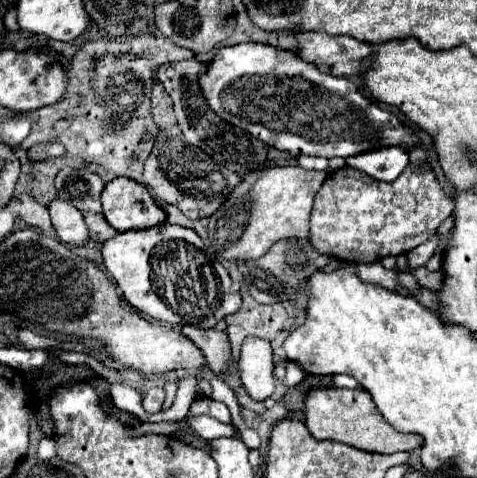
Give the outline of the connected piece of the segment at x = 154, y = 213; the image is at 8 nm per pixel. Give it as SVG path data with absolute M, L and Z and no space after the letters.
M117 177L105 185L101 203L103 217L119 233L149 229L167 221L165 211L153 201L147 187L127 177Z

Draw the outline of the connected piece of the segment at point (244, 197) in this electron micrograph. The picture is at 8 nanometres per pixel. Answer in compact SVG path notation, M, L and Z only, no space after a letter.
M277 165L251 171L233 187L225 203L209 217L209 241L225 259L257 259L279 239L309 237L309 213L325 171L305 171L299 165Z

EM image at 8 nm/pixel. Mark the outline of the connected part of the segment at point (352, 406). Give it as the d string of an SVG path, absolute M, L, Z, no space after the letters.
M325 387L309 393L305 401L305 425L315 439L331 439L345 445L351 445L361 451L371 453L395 453L395 451L413 451L421 447L421 437L415 433L395 431L385 417L377 411L371 395L363 389L337 389Z

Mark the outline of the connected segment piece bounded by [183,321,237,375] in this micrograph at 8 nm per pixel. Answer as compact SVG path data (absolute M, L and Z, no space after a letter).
M225 321L217 323L211 329L199 329L193 325L183 327L183 333L197 345L201 347L209 367L213 369L213 373L225 375L225 371L233 371L237 369L237 365L231 361L231 345L227 339L227 329L225 329Z

